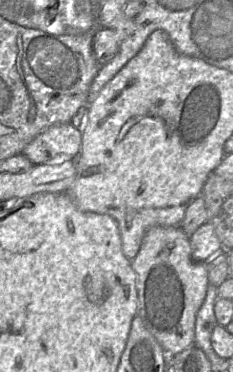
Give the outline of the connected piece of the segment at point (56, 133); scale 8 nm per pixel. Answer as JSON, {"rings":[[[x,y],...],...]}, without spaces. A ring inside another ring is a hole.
{"rings":[[[72,123],[49,127],[36,136],[22,154],[33,164],[60,164],[75,159],[80,151],[82,133]]]}

